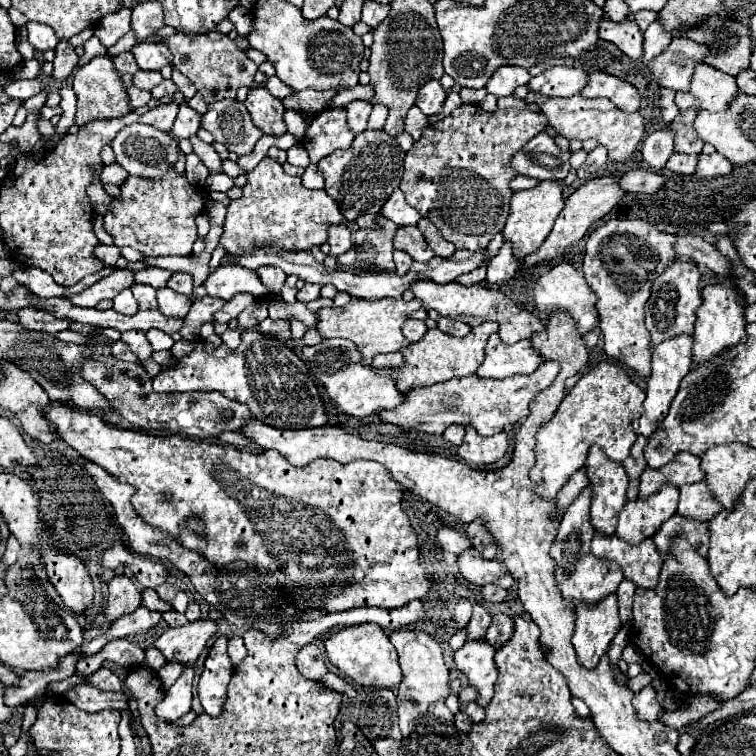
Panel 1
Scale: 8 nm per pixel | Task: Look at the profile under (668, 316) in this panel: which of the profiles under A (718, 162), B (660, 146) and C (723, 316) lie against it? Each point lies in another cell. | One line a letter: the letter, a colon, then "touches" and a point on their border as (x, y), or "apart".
A: apart
B: apart
C: touches (696, 309)

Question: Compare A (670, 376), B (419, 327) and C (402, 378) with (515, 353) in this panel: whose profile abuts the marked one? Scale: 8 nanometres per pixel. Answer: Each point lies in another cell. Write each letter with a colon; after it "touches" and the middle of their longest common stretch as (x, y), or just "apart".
A: apart
B: apart
C: touches (484, 350)

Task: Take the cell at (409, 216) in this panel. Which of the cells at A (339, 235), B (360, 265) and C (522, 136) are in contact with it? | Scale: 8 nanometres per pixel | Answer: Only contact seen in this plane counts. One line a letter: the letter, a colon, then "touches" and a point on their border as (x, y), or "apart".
A: apart
B: touches (389, 219)
C: touches (409, 203)

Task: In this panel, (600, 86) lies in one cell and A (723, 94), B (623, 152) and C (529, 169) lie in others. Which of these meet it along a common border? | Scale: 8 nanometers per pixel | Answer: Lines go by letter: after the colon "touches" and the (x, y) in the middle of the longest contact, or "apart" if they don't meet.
A: apart
B: touches (610, 101)
C: apart

